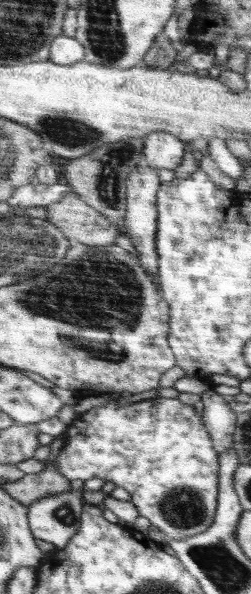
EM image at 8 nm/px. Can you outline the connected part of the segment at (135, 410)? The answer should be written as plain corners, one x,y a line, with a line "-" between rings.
156,397
131,405
121,405
114,400
78,414
67,425
50,461
70,481
98,477
104,483
112,481
124,488
130,493
138,513
149,519
152,528
174,539
198,535
208,530
214,521
219,485
218,453
210,433
206,431
203,417
196,413
192,405
183,404
178,398

